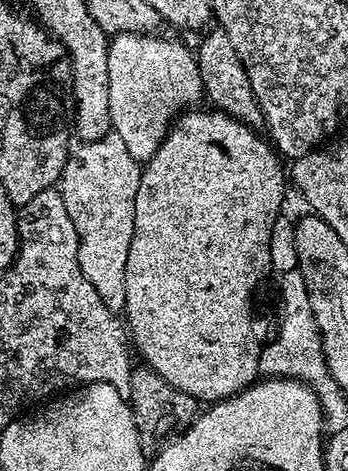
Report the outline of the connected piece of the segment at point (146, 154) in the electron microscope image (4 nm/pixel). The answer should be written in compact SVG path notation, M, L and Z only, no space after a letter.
M125 33L116 35L107 46L107 116L111 119L110 131L137 162L150 160L177 117L198 105L195 103L201 100L203 91L192 49L175 40L162 40L160 36Z

